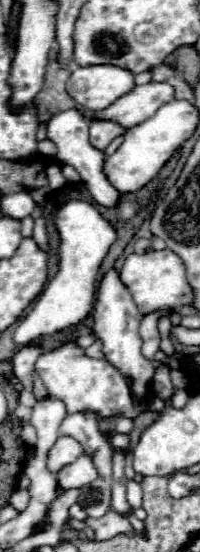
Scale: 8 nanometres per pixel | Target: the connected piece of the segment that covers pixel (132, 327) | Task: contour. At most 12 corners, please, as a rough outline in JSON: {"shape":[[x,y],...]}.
{"shape":[[119,272],[103,276],[93,332],[141,400],[155,362],[141,354],[143,314]]}

